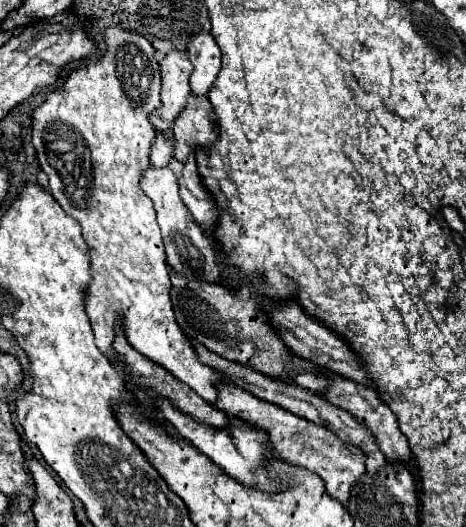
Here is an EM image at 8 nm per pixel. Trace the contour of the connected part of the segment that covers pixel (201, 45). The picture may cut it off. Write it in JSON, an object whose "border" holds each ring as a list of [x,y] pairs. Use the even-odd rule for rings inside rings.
{"border":[[[199,33],[189,43],[189,61],[193,63],[193,77],[191,77],[191,93],[193,95],[207,95],[211,83],[215,81],[221,69],[221,49],[211,37],[211,33]]]}

